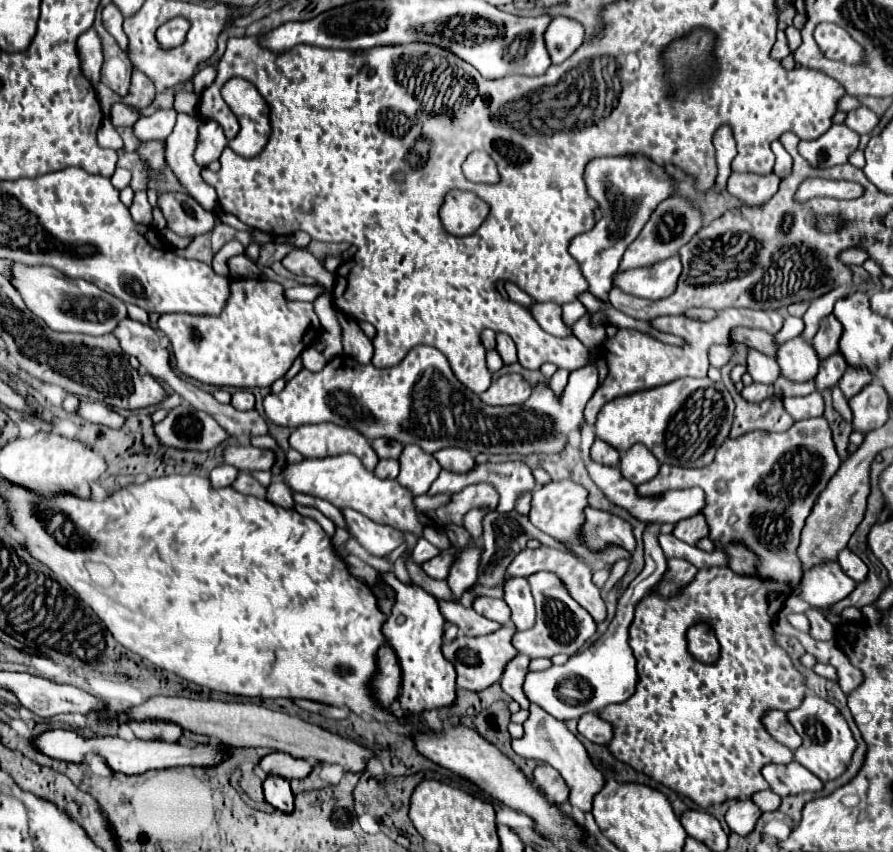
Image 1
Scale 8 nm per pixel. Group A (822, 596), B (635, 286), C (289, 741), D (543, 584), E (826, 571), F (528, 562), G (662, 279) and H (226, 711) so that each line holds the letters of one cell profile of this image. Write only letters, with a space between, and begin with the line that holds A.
A E
B G
C H
D
F

